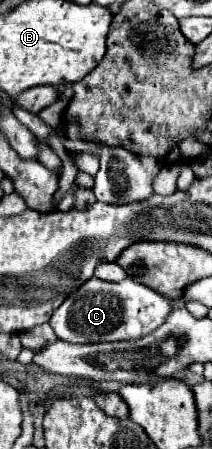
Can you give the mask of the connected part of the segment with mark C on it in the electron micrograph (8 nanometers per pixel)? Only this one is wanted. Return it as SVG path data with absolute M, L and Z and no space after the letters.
M91 278L79 290L75 290L71 296L65 298L65 302L53 312L49 324L55 330L57 338L69 344L135 340L151 334L151 330L157 330L171 310L173 310L173 302L169 298L163 298L161 294L155 294L155 290L147 290L145 286L139 286L139 282L131 282L131 278L125 278L123 282L103 282L99 278Z

